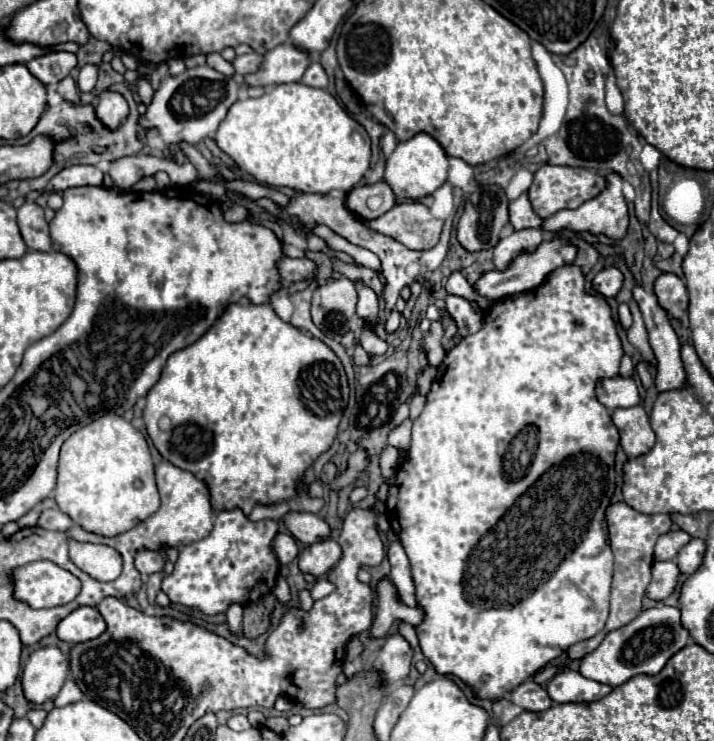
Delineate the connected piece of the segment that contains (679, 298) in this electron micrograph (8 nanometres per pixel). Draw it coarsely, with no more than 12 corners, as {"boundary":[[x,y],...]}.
{"boundary":[[660,274],[654,294],[672,318],[688,316],[686,286],[676,274]]}

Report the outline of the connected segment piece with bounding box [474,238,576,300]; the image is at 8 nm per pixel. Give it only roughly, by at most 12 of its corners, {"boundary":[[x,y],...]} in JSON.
{"boundary":[[544,240],[504,272],[484,274],[474,288],[490,300],[538,288],[576,258],[562,240]]}

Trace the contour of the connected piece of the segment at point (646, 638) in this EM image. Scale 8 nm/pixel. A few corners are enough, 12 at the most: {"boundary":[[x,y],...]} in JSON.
{"boundary":[[658,604],[608,632],[580,674],[620,686],[658,674],[690,636]]}

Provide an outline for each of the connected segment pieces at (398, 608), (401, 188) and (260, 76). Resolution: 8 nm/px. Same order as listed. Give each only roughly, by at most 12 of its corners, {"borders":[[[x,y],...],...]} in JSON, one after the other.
{"borders":[[[388,580],[378,584],[370,638],[388,636],[396,618],[416,626],[422,610],[402,604]],[[428,134],[398,142],[384,180],[420,200],[448,178],[448,156]],[[284,42],[264,54],[246,86],[300,82],[310,54]]]}

